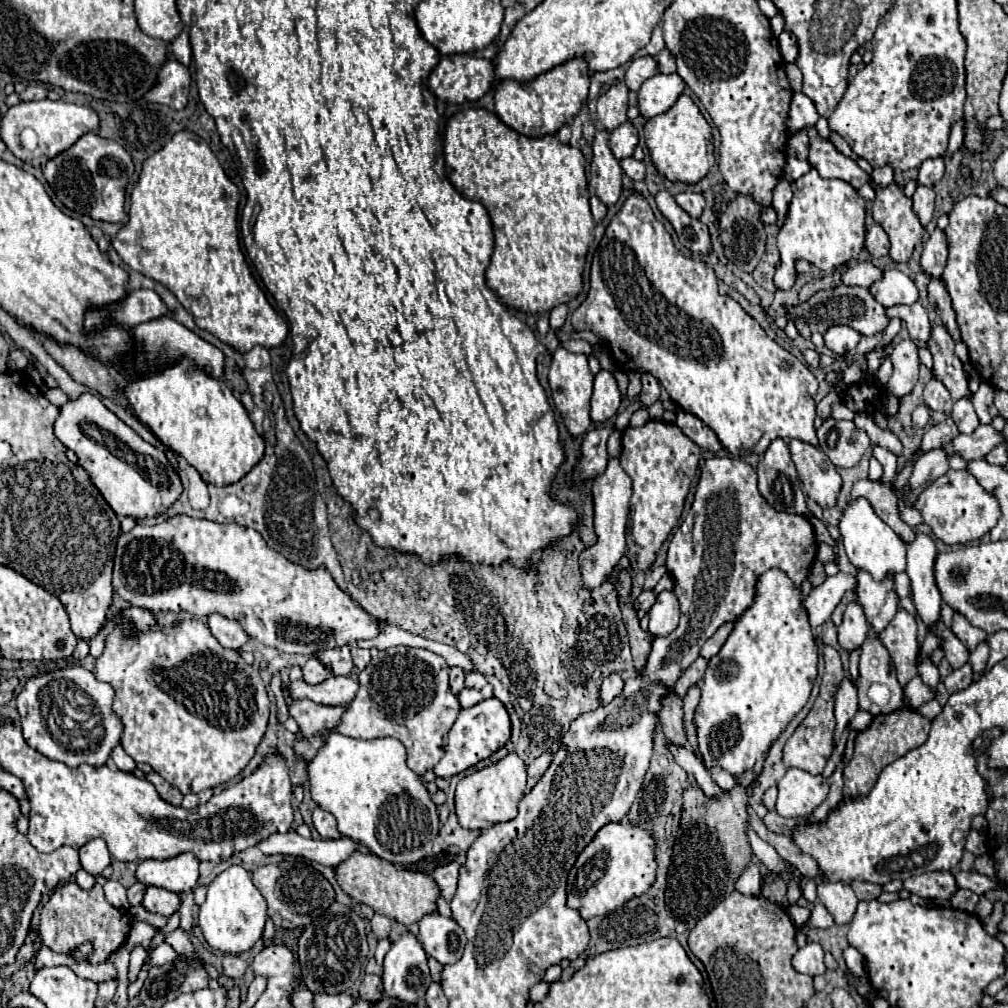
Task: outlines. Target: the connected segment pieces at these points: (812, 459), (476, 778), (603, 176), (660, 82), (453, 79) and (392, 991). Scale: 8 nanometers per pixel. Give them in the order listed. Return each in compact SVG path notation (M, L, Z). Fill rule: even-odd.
M789 440L789 450L805 494L821 508L835 506L841 490L841 476L833 462L829 462L817 446L801 440Z
M511 752L497 764L477 770L457 784L455 790L457 820L463 828L469 830L485 830L493 824L513 820L517 816L517 802L521 800L523 790L525 790L525 764L515 752Z
M601 130L593 140L591 190L605 206L613 206L621 196L621 178L623 170L619 160L609 150L609 134Z
M673 72L673 74L655 74L653 78L645 80L639 90L639 112L645 118L653 118L657 114L667 112L677 98L685 90L685 80Z
M469 54L443 56L429 74L429 90L443 102L475 102L491 90L495 68L485 58Z
M403 934L393 942L383 960L383 994L399 998L407 1004L417 1004L425 994L431 978L427 954L413 934Z

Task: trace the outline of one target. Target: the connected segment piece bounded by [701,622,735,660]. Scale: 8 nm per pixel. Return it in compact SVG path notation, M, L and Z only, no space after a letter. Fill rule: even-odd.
M725 622L725 624L701 646L701 656L703 656L705 660L711 660L711 658L721 650L721 646L725 644L725 640L727 640L729 632L733 630L733 626L735 626L735 622Z

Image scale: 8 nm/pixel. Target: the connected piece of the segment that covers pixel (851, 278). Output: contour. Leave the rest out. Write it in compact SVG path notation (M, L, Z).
M857 262L843 270L841 282L849 286L863 286L869 288L877 278L881 278L881 270L875 268L871 262Z

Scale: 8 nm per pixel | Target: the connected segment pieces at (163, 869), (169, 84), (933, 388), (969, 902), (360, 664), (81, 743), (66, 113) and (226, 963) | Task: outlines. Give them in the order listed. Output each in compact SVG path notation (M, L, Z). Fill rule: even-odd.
M181 854L171 860L143 860L135 872L143 886L159 886L171 892L189 892L199 878L199 862L193 854Z
M167 56L157 74L155 86L145 94L145 98L181 110L187 104L187 94L191 84L189 76L191 76L189 70L181 62L177 62L173 56Z
M931 378L931 380L925 384L923 398L925 398L925 404L927 404L931 410L935 410L935 412L943 412L945 416L951 414L953 400L949 398L949 392L945 390L945 386L943 386L941 380Z
M957 890L957 892L949 898L949 902L951 902L953 908L971 914L971 912L975 910L977 902L979 902L979 896L977 896L975 892L971 892L971 890Z
M351 648L351 654L353 654L353 662L359 670L363 670L367 666L367 662L371 660L369 650L363 650L363 648Z
M73 666L31 678L17 696L23 738L27 744L51 760L63 762L69 768L79 764L103 766L111 750L119 744L123 724L111 708L113 688L99 682L93 672Z
M45 98L45 100L37 100L37 102L19 102L19 104L11 106L1 120L1 138L17 158L21 158L23 162L29 162L33 166L39 166L45 158L53 158L53 156L61 154L63 150L67 150L69 146L73 146L73 142L77 142L77 138L81 138L81 134L87 134L89 130L97 130L97 126L99 126L99 118L91 108L77 106L77 104L63 102L63 100L53 102L53 100ZM25 128L33 128L35 134L39 136L39 144L35 150L25 150L21 146L19 136Z
M233 954L223 956L223 974L227 978L241 978L245 970L247 970L247 964L239 956L233 956Z

